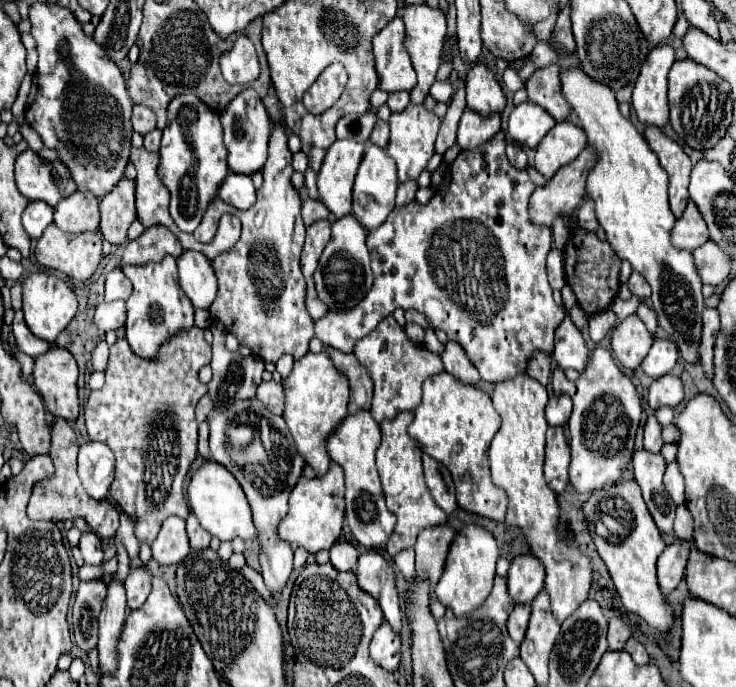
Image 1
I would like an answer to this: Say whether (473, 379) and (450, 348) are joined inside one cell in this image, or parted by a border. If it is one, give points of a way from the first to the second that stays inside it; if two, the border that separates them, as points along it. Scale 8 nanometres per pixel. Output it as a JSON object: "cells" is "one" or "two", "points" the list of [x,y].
{"cells":"one","points":[[463,364]]}

